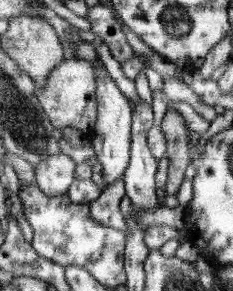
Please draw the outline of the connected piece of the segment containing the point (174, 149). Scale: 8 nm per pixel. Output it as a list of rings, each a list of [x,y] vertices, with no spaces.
[[[168,108],[160,128],[166,138],[166,157],[169,159],[168,177],[164,192],[177,194],[181,182],[185,179],[185,170],[189,166],[190,136],[185,130],[183,116],[175,108]]]

